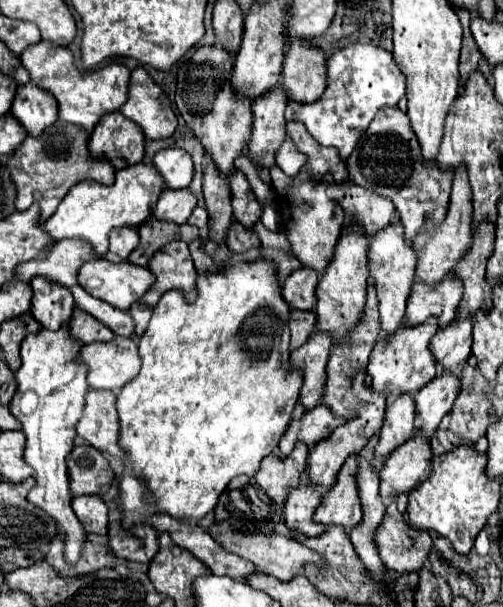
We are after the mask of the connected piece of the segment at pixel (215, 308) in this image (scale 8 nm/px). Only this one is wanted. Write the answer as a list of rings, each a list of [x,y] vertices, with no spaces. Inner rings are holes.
[[[262,260],[232,266],[222,276],[198,278],[198,292],[206,292],[206,294],[198,294],[194,304],[186,304],[180,290],[166,292],[160,298],[160,302],[152,308],[150,324],[148,324],[148,328],[142,334],[140,344],[138,344],[140,358],[142,358],[140,374],[122,388],[122,392],[118,394],[118,400],[116,400],[116,408],[118,408],[118,416],[120,416],[120,440],[118,440],[118,444],[124,450],[124,470],[118,478],[114,478],[114,484],[118,488],[118,500],[120,500],[118,502],[118,510],[122,514],[120,522],[122,522],[122,528],[126,532],[138,520],[146,522],[156,512],[164,512],[176,520],[200,522],[208,512],[212,512],[214,504],[218,502],[218,496],[226,490],[226,486],[230,484],[232,478],[240,476],[240,474],[252,476],[254,470],[258,470],[262,458],[276,450],[288,422],[292,420],[292,410],[298,402],[298,386],[302,386],[302,378],[298,378],[298,374],[294,374],[294,370],[288,370],[290,330],[286,330],[286,318],[288,318],[290,306],[280,296],[280,286],[278,286],[278,280],[274,274],[274,266],[270,266],[268,262],[262,262]],[[148,494],[154,498],[152,504],[144,502],[144,498]]]

